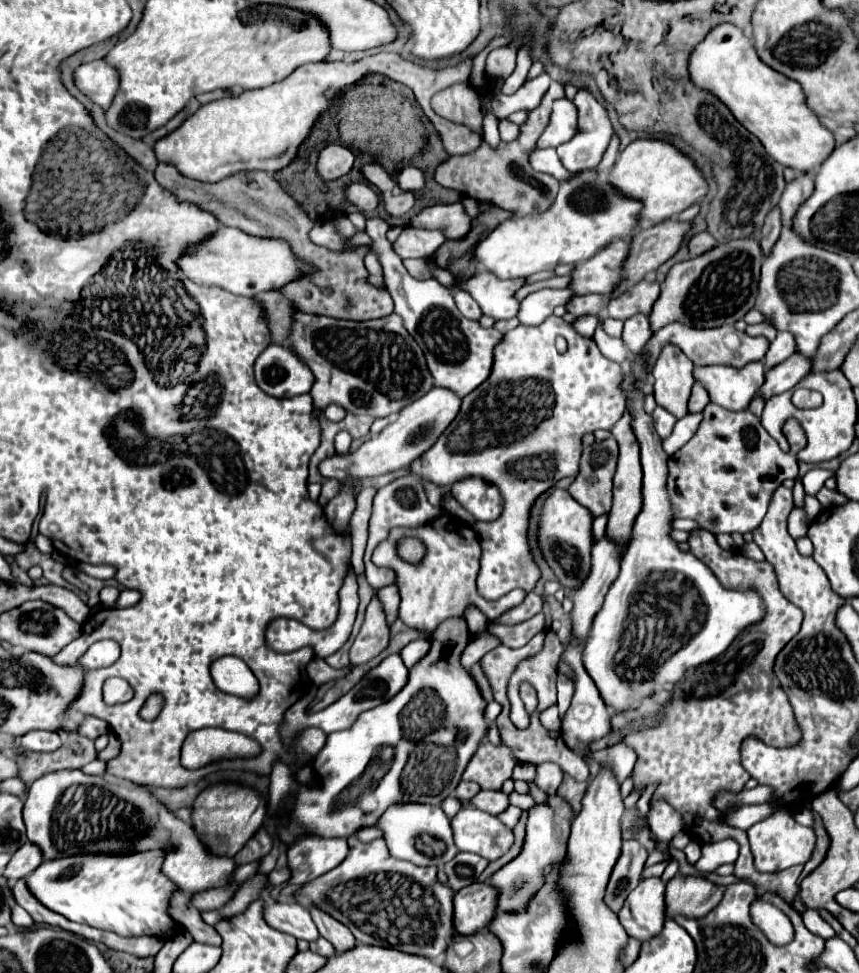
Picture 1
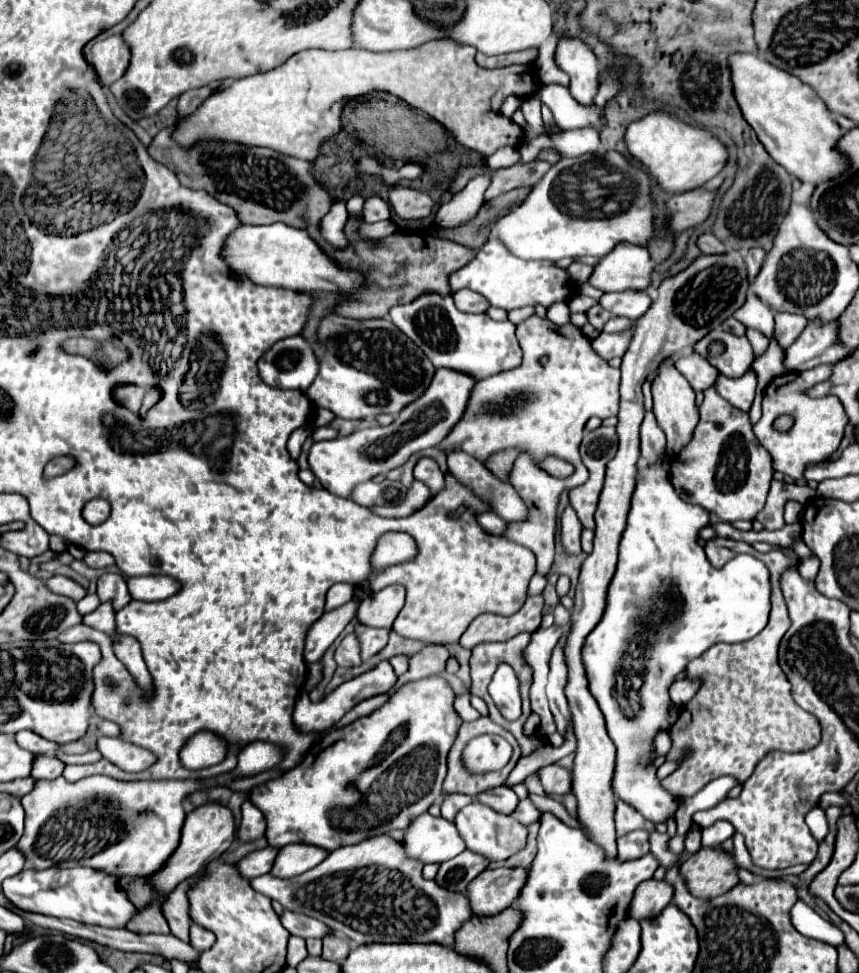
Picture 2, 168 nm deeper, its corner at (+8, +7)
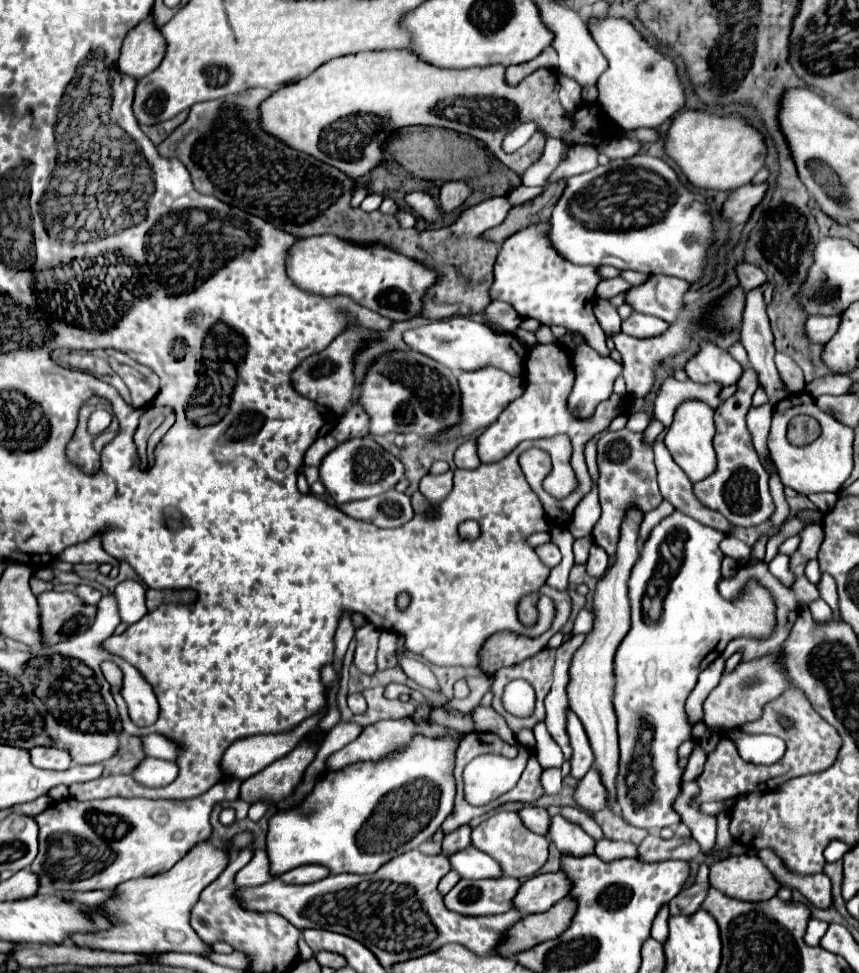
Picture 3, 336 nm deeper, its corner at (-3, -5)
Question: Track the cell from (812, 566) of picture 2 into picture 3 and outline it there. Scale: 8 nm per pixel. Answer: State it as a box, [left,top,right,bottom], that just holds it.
[808,598,832,624]

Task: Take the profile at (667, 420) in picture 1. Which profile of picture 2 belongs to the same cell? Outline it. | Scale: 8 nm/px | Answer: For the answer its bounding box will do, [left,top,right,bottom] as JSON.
[641,412,665,462]

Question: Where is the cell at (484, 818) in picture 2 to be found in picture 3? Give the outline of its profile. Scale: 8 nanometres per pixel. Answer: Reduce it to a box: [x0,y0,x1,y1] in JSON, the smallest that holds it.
[472,812,548,880]

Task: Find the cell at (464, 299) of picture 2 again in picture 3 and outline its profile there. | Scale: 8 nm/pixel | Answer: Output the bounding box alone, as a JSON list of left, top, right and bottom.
[484,300,522,332]

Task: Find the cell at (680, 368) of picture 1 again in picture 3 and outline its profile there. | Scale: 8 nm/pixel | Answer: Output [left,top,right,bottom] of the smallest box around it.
[664,400,716,482]

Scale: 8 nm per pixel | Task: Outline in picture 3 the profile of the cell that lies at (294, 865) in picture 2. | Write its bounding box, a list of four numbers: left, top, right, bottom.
[282,864,330,884]

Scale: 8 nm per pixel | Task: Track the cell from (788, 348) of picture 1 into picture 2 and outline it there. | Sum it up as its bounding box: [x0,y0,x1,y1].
[775,314,807,350]

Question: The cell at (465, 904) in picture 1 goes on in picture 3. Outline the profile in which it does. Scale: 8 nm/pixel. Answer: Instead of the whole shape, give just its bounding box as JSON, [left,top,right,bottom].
[514,870,572,914]

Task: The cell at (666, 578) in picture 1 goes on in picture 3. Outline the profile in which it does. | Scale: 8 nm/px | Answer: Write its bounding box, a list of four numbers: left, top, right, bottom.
[614,510,774,828]

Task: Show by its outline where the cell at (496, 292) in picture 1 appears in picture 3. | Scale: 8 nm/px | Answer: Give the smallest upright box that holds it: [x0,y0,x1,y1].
[490,222,610,356]

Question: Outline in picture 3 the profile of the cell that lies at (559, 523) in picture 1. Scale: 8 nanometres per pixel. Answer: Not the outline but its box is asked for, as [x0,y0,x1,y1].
[574,536,592,564]

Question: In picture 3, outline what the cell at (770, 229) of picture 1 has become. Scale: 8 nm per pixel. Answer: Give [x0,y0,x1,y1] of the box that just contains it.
[742,288,790,406]

